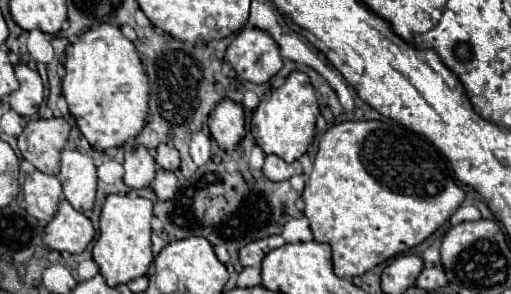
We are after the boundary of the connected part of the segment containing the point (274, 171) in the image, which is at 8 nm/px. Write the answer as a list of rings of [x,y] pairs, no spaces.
[[[267,156],[265,158],[265,166],[263,166],[263,174],[273,180],[273,182],[281,182],[281,180],[289,180],[295,174],[301,174],[301,164],[295,160],[291,164],[283,162],[279,156]]]

